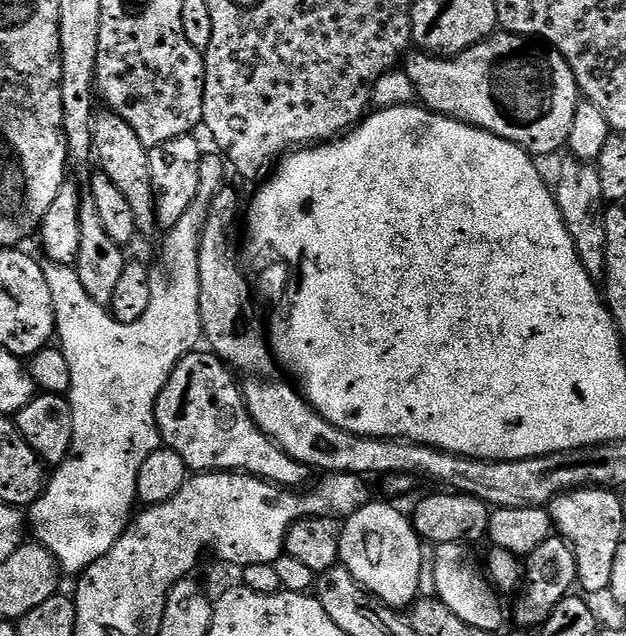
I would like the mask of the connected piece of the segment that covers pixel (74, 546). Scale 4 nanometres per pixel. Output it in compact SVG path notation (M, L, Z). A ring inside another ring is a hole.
M205 152L200 159L198 167L198 195L194 195L194 203L190 203L190 207L186 207L186 215L182 215L182 219L178 219L178 223L174 223L172 229L167 230L163 234L164 242L160 245L160 262L157 263L156 269L151 270L152 278L150 279L150 307L146 307L146 315L142 315L142 319L138 319L138 323L126 323L119 325L111 312L105 306L94 303L94 299L90 299L90 295L86 295L86 287L82 287L82 279L78 279L75 268L70 265L54 265L51 263L44 265L44 274L46 275L46 284L50 286L50 295L54 299L54 311L56 312L56 331L55 336L58 338L58 348L64 353L66 363L70 367L70 387L66 394L70 407L72 408L72 418L74 419L74 435L72 436L72 446L68 452L68 460L61 463L55 470L56 473L47 478L43 493L40 494L38 500L33 505L27 506L26 521L29 526L36 528L35 540L43 545L44 550L60 566L65 574L73 573L79 575L84 570L90 568L98 559L102 559L102 555L106 555L106 551L110 551L110 547L114 547L114 543L118 543L118 539L124 534L128 527L128 522L134 516L134 510L138 505L136 488L138 487L138 471L142 471L142 463L146 463L146 459L150 459L150 455L154 455L154 451L161 448L160 432L156 426L156 400L162 391L162 387L166 387L166 379L170 379L170 375L174 371L174 367L184 357L185 353L191 353L197 348L196 344L201 344L204 336L204 328L202 327L202 319L200 318L200 284L198 283L197 259L200 249L200 233L204 230L204 225L208 222L208 212L214 203L214 199L226 187L224 181L224 169L226 170L226 162L219 152Z

